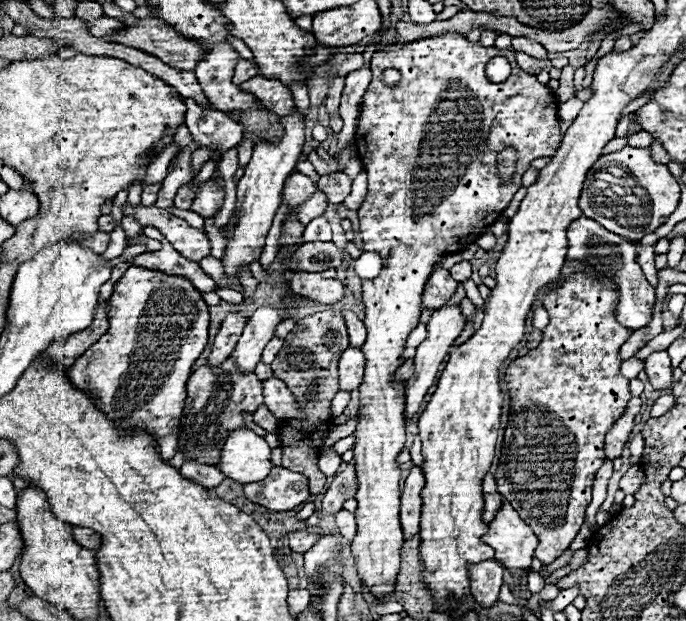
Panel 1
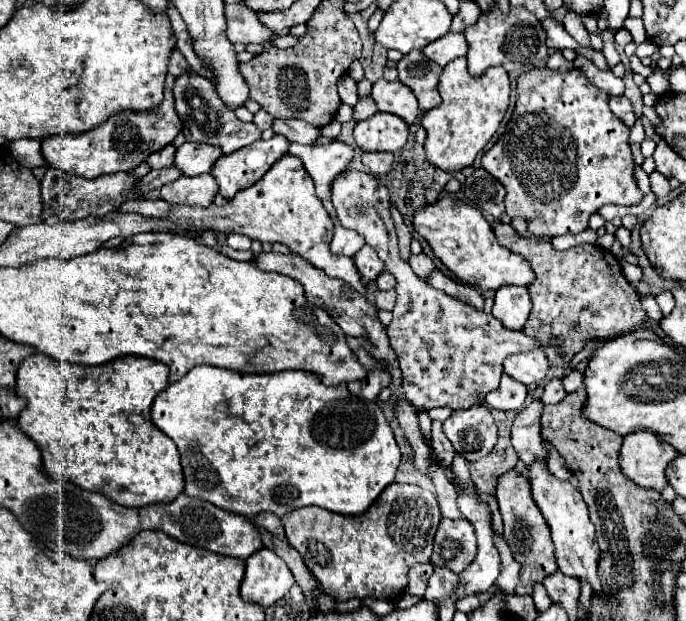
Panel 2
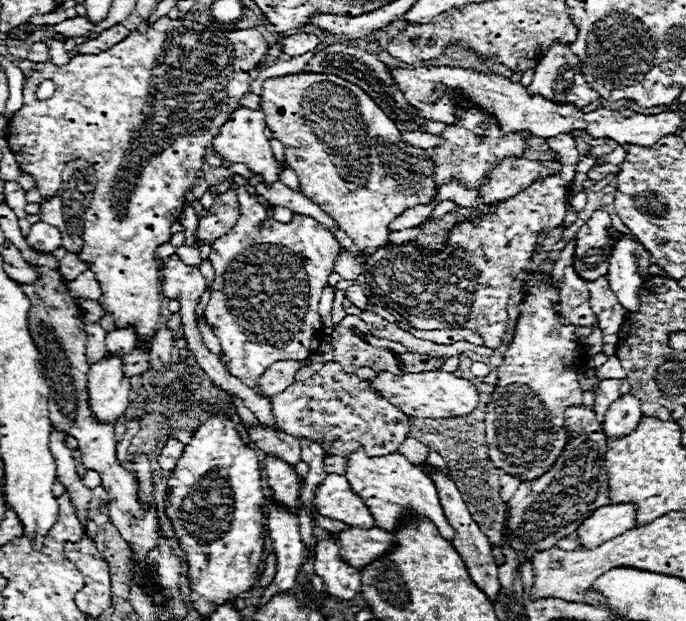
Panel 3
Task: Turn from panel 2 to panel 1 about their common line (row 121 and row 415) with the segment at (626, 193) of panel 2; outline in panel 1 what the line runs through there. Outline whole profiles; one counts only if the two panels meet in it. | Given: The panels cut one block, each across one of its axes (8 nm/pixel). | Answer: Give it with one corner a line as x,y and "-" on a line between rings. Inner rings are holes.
572,274
568,276
560,288
548,292
542,300
548,316
550,316
550,324
542,330
544,338
540,342
538,348
530,350
526,356
522,358
516,358
510,362
510,366
506,368
506,388
510,392
510,398
512,398
512,412
510,412
510,420
508,420
508,426
506,426
506,436
504,436
504,446
502,446
502,456
500,456
500,462
498,462
498,468
494,472
494,478
496,478
496,486
498,486
498,492
514,506
514,510
520,514
520,518
534,530
534,534
538,536
540,544
536,548
536,558
542,560
542,564
550,564
554,562
558,556
564,554
564,550
568,550
568,546
572,544
574,536
578,534
582,522
584,522
584,512
586,512
586,506
590,504
592,500
592,482
594,482
594,474
596,470
602,466
602,462
606,460
604,456
604,436
606,432
612,428
612,424
622,416
628,400
632,398
630,396
630,390
628,390
628,380
620,374
620,364
622,360
618,358
618,350
620,346
628,340
630,336
630,330
626,330
624,326
620,326
614,318
614,312
616,312
616,304
618,304
618,292
614,286
604,286
602,282
586,276
586,274
-
512,458
538,458
538,460
532,460
532,462
522,462
522,460
512,460

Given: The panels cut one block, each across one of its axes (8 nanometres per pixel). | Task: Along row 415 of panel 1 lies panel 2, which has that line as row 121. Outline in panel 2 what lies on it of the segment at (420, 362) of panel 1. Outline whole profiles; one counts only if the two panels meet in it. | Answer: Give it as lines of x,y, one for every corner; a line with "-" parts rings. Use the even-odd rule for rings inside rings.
380,78
372,86
372,98
374,98
380,112
396,114
406,124
414,124
420,116
418,98
414,96
414,92
408,86
404,86
398,80
396,82
386,82
384,78

